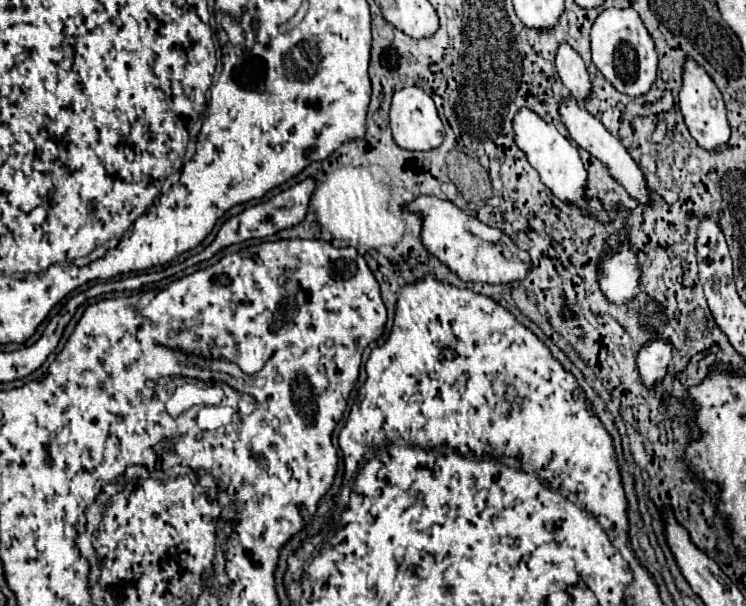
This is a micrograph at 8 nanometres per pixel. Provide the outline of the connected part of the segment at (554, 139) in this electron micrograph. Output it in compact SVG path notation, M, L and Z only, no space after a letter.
M522 108L514 120L514 132L516 132L516 146L528 156L528 162L538 170L542 182L552 190L554 196L558 196L566 204L574 204L582 210L584 216L594 218L600 224L612 224L612 216L604 210L602 202L598 198L586 196L586 180L588 174L580 162L578 146L572 144L568 138L564 138L552 124L544 122L538 114L534 114L528 108Z

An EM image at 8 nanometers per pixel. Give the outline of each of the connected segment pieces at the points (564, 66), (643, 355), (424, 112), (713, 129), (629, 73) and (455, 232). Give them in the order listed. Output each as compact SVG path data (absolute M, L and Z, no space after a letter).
M562 44L556 54L556 70L562 84L570 90L572 98L578 104L584 104L592 96L592 82L590 74L582 62L582 58L568 46Z
M654 340L638 352L638 370L648 388L654 388L662 380L671 363L672 346L666 342Z
M416 86L402 88L400 92L394 94L392 108L390 108L390 128L392 128L394 142L400 148L412 150L412 152L434 150L444 140L444 126L438 118L438 112L436 112L436 106L434 106L432 98L422 88L416 88Z
M686 62L684 64L684 84L680 90L680 110L684 114L684 122L692 134L692 138L698 142L700 148L708 152L720 152L728 146L730 140L730 126L726 120L726 108L720 90L712 82L712 78L700 68L698 64Z
M608 8L592 26L592 62L604 74L604 78L626 96L644 96L656 82L656 50L654 42L644 28L636 10Z
M420 196L408 208L424 216L422 242L426 250L432 252L440 262L444 262L452 272L456 272L464 282L510 284L524 280L532 270L530 254L518 248L510 240L510 236L466 214L450 200L442 200L436 196Z

